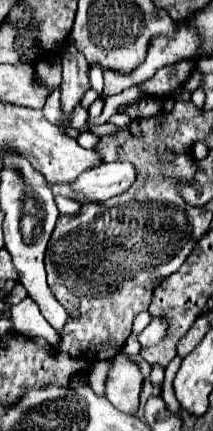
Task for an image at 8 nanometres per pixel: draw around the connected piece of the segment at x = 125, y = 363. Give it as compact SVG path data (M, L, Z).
M120 354L112 360L112 368L106 378L106 398L114 408L124 414L136 414L142 392L142 372L138 362Z

